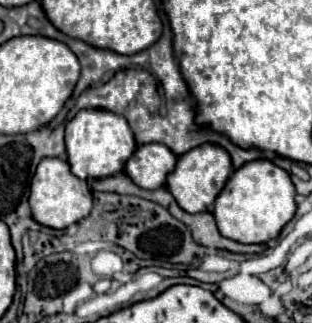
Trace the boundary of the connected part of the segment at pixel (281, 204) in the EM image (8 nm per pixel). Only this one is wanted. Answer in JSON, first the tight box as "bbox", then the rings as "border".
{"bbox":[213,159,295,243],"border":[[[255,159],[231,173],[225,187],[213,203],[213,215],[219,231],[239,243],[273,241],[283,225],[295,215],[295,187],[287,171],[267,159]]]}

